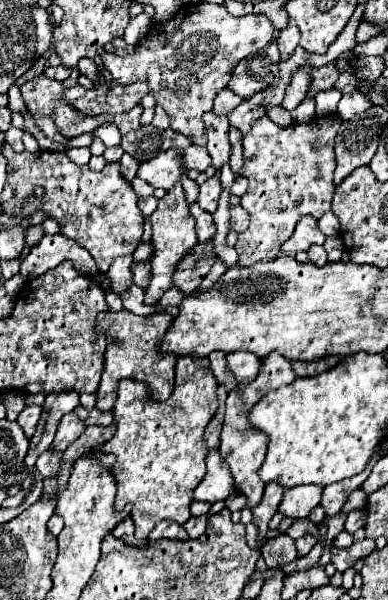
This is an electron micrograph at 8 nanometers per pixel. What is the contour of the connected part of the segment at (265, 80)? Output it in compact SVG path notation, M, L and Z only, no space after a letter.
M271 63L271 75L261 77L261 79L255 79L251 73L233 73L233 77L229 81L229 87L241 97L251 97L259 91L265 91L271 85L273 77L277 77L277 73L279 73L277 63Z

